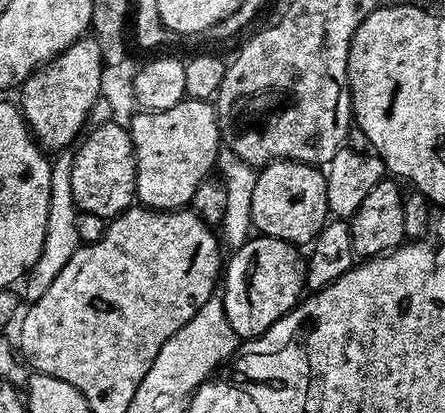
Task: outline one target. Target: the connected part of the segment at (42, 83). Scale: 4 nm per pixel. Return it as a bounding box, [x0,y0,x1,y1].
[18,37,106,153]

